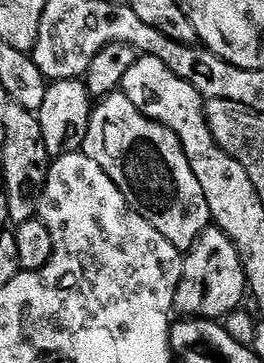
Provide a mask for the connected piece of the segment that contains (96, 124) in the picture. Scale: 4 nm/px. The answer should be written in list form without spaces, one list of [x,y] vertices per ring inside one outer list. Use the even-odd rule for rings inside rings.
[[[119,91],[101,98],[90,110],[90,122],[81,152],[88,155],[120,187],[127,205],[140,214],[179,251],[190,250],[200,234],[212,225],[208,199],[192,175],[192,167],[172,131],[148,119]]]

